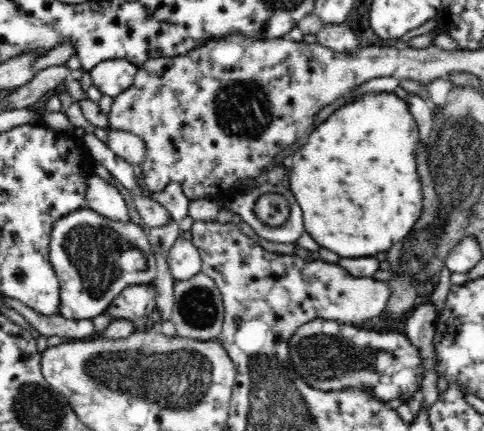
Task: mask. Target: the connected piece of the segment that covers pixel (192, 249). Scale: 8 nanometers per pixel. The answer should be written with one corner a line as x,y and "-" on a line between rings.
178,237
167,254
167,263
175,280
188,280
201,270
201,256
191,240

